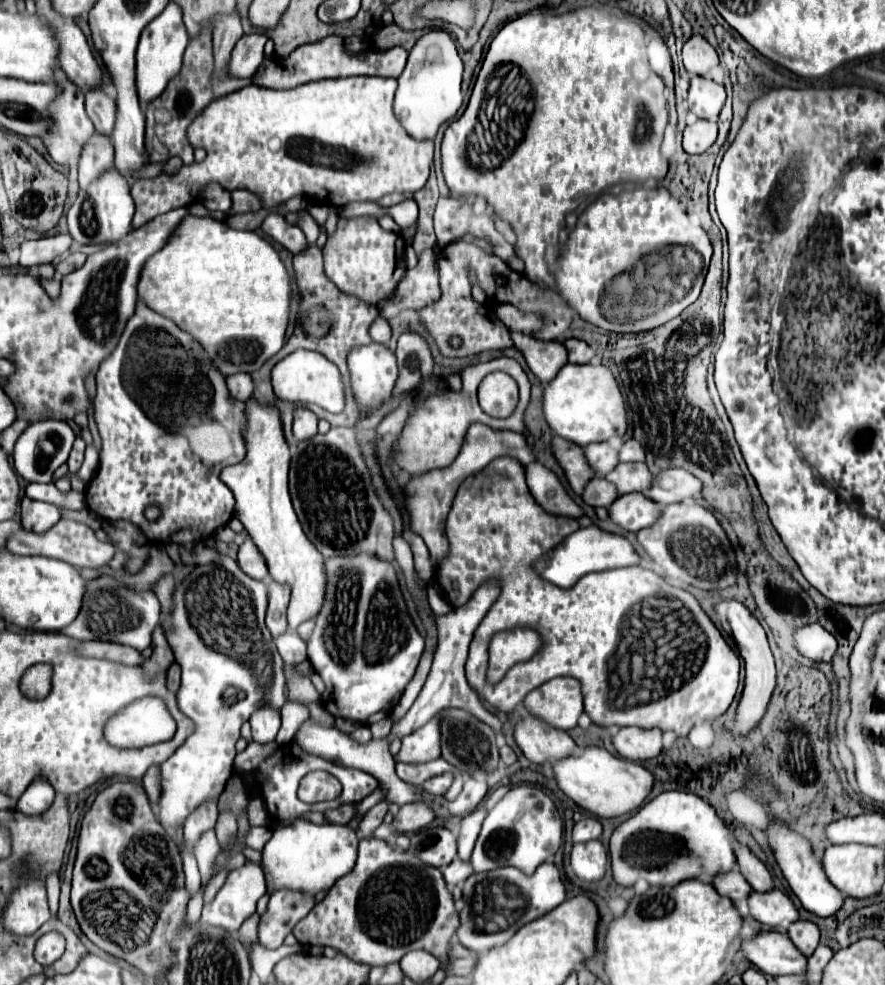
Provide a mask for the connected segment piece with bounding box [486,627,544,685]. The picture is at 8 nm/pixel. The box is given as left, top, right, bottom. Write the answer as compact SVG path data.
M518 627L492 635L488 647L490 661L486 681L490 685L498 683L512 665L532 659L534 653L538 653L542 647L544 639L532 627Z

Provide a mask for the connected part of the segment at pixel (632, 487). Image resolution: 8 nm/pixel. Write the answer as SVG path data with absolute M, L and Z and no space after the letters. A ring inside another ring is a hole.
M618 463L614 471L606 475L606 481L614 483L618 489L618 495L640 491L644 493L650 487L652 473L648 471L646 463Z

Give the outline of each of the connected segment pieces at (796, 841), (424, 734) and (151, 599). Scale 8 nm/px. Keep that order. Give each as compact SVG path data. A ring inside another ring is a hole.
M770 821L766 827L766 835L770 841L770 847L774 849L776 861L788 881L788 885L792 887L794 895L800 899L802 907L808 909L810 913L818 915L818 917L832 917L836 915L842 905L844 905L844 895L826 881L826 875L822 873L822 867L818 865L818 861L814 861L810 843L802 841L802 837L798 837L798 833L794 833L792 829L786 829L786 825L782 825L780 821Z
M436 713L424 727L416 729L412 735L402 739L402 749L394 759L406 763L424 763L440 755L440 721L442 715Z
M104 575L88 583L86 601L82 603L80 615L66 629L62 629L68 637L78 641L104 639L122 645L130 645L134 649L144 651L152 643L152 631L160 623L160 601L150 593L130 593L116 577Z

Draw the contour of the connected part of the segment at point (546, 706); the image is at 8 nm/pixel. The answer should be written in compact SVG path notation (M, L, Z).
M556 677L530 691L524 699L528 713L542 717L542 721L556 729L574 729L584 711L580 683L574 677Z

